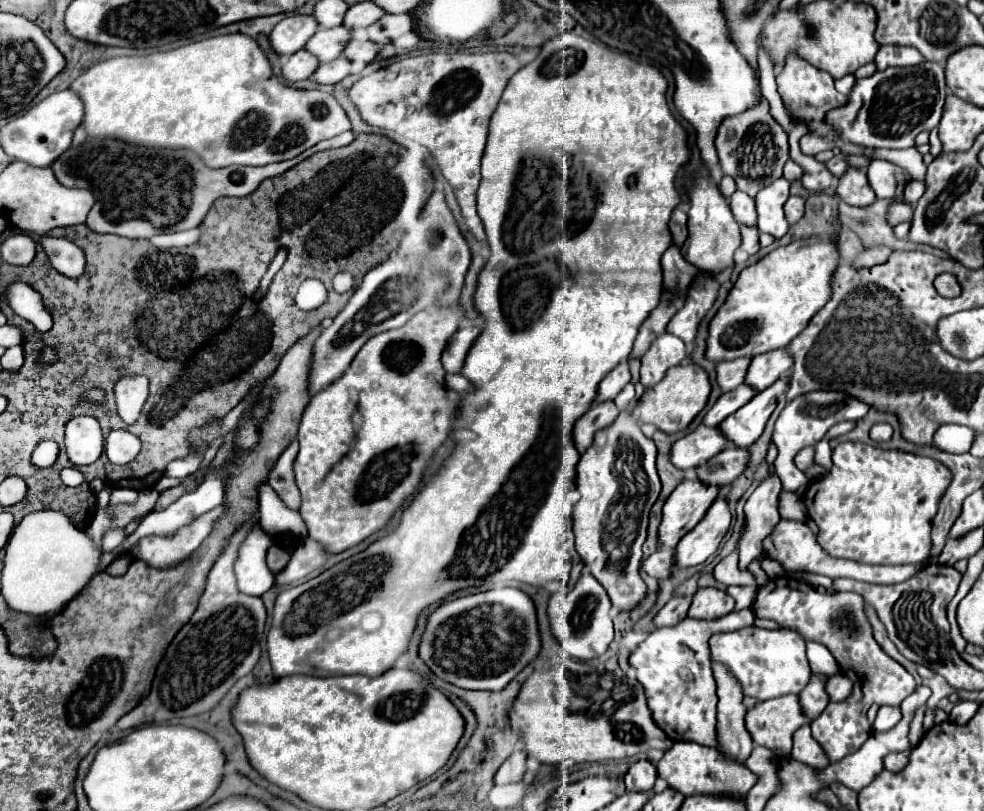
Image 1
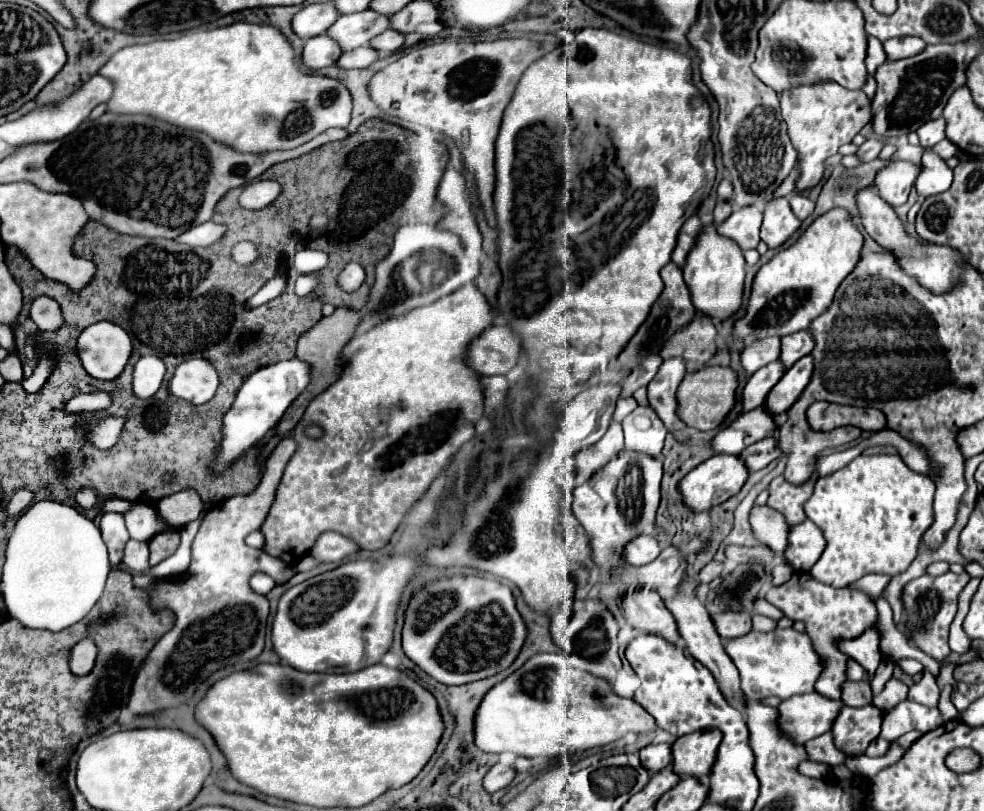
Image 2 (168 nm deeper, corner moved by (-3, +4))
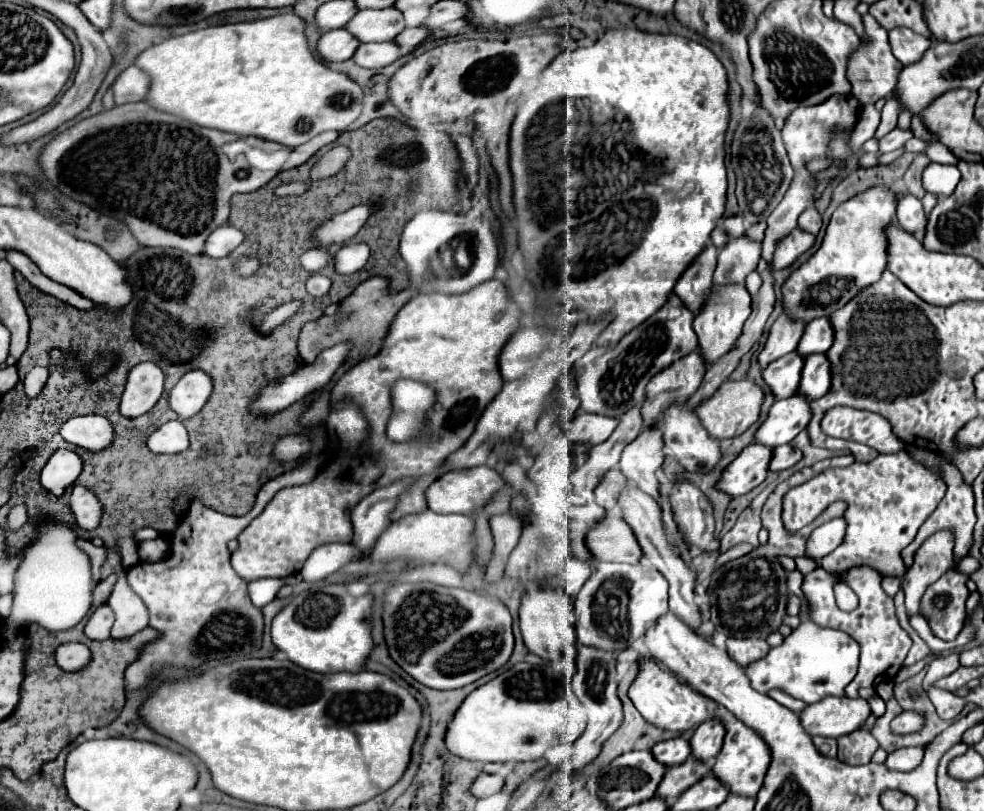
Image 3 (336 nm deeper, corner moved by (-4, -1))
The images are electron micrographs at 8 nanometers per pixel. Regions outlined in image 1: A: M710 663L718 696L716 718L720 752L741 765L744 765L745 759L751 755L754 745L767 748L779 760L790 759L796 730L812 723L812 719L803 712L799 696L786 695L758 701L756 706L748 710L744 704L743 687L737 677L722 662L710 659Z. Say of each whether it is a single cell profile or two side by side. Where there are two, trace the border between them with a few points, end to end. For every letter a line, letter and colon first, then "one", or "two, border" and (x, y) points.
A: two, border (748, 710), (744, 720), (745, 727), (754, 744)

